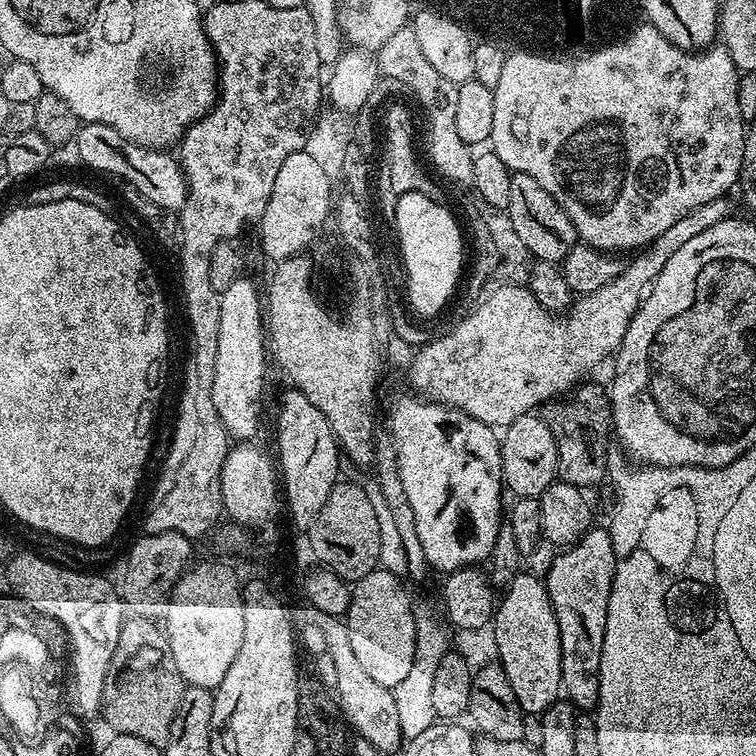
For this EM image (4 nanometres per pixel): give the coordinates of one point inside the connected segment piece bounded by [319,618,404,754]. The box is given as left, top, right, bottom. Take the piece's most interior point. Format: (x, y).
(371, 707)

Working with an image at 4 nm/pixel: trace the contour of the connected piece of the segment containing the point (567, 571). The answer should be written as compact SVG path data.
M593 526L577 544L569 544L557 551L553 565L546 577L548 597L554 606L554 618L558 618L558 630L562 642L562 692L577 709L595 709L598 702L598 674L602 666L602 638L606 634L606 614L610 602L610 586L616 569L616 555L612 545L612 533L607 527Z

